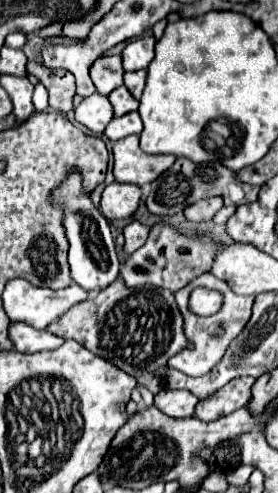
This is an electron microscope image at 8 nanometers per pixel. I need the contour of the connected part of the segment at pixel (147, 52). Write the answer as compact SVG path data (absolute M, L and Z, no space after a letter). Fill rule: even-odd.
M144 36L144 38L138 38L138 40L130 42L122 52L124 70L134 72L134 70L148 68L148 64L154 58L154 44L156 44L154 36Z

